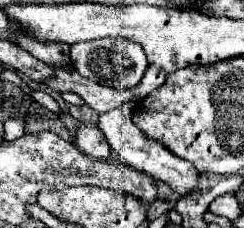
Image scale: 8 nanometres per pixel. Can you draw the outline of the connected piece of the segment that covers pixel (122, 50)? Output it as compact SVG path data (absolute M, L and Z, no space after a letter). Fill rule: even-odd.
M92 39L92 41L82 41L72 45L70 51L72 57L72 65L78 73L82 73L82 77L106 85L106 87L114 87L114 89L132 89L134 85L140 83L148 61L146 61L146 53L144 49L130 41L130 39Z

